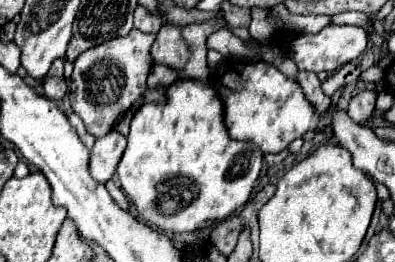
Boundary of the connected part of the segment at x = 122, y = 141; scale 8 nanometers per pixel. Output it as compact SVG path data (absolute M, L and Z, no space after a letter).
M116 130L98 138L90 156L92 178L102 184L108 182L114 176L124 150L126 150L126 138Z

